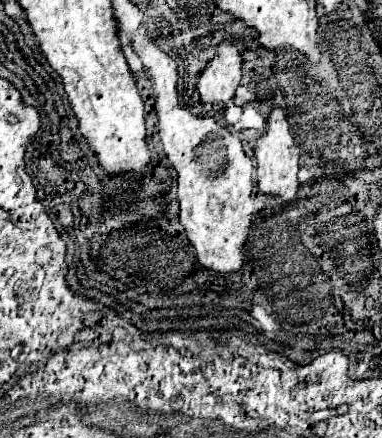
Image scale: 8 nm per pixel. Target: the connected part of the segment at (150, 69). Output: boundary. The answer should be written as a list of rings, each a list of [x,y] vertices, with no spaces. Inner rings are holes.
[[[147,25],[131,33],[133,51],[143,63],[143,73],[151,81],[151,97],[155,99],[155,113],[159,119],[159,139],[169,165],[177,171],[177,199],[181,205],[181,225],[187,239],[197,251],[203,267],[213,271],[239,271],[245,255],[243,243],[253,223],[255,207],[251,199],[253,189],[253,161],[245,155],[239,137],[219,127],[213,117],[197,117],[179,105],[177,95],[177,63],[169,57],[159,41],[151,37]]]

